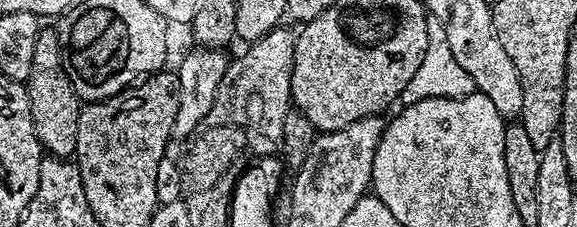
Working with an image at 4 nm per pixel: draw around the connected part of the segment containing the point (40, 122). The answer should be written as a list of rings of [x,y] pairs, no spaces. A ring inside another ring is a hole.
[[[41,28],[40,34],[34,39],[34,56],[30,63],[26,88],[30,115],[41,150],[54,157],[71,158],[76,152],[78,143],[78,119],[82,99],[74,91],[70,83],[70,75],[66,75],[66,67],[62,63],[60,34],[55,28]]]

